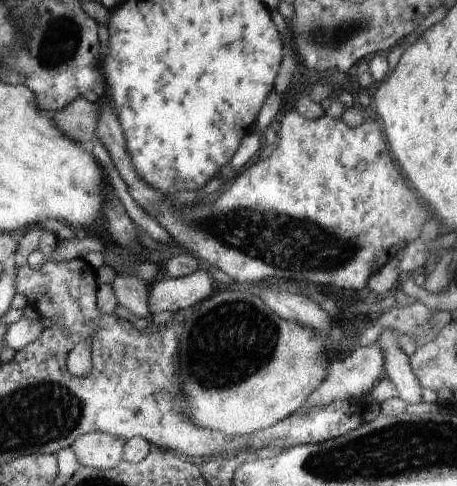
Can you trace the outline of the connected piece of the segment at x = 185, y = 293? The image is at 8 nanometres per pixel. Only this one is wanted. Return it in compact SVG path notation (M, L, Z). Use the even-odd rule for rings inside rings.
M204 267L183 277L167 277L149 284L148 310L150 317L162 312L175 312L190 308L214 290L216 282Z

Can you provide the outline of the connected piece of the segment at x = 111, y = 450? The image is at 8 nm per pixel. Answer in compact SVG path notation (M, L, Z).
M92 432L76 438L71 448L82 466L110 470L123 460L124 445L125 441L114 434Z

